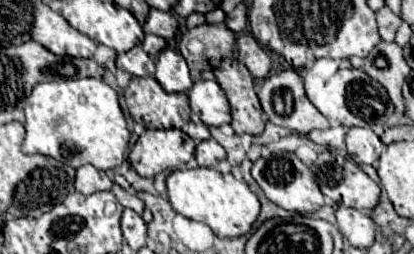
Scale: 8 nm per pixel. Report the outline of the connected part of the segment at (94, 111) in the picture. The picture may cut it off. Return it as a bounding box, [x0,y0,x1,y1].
[22,77,130,171]

